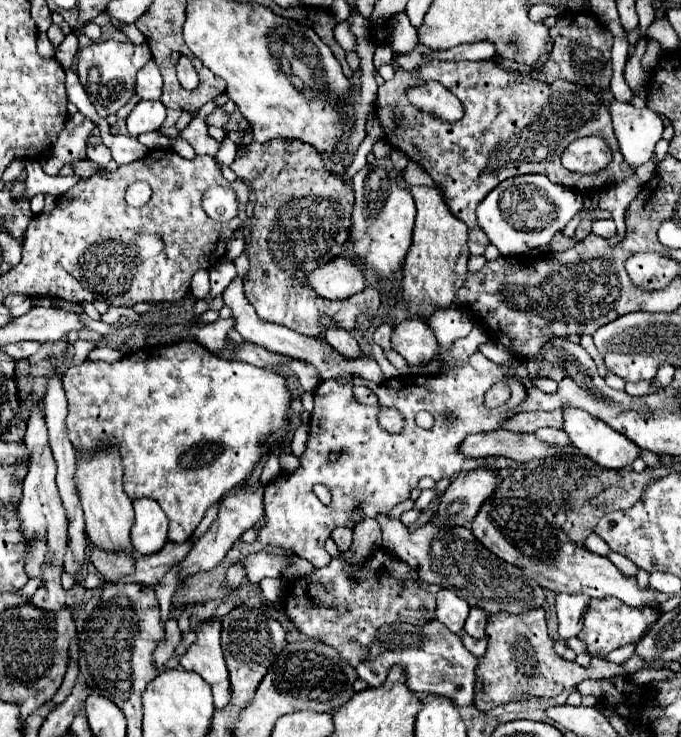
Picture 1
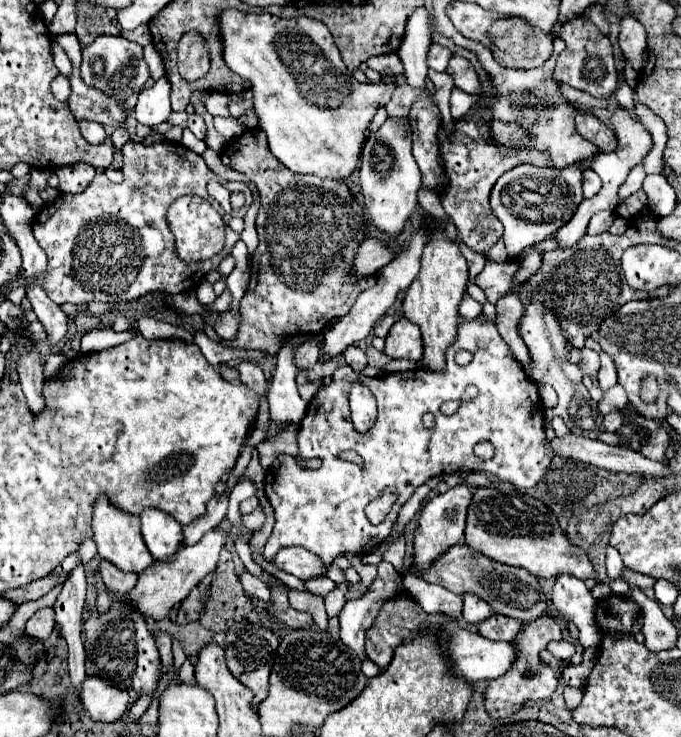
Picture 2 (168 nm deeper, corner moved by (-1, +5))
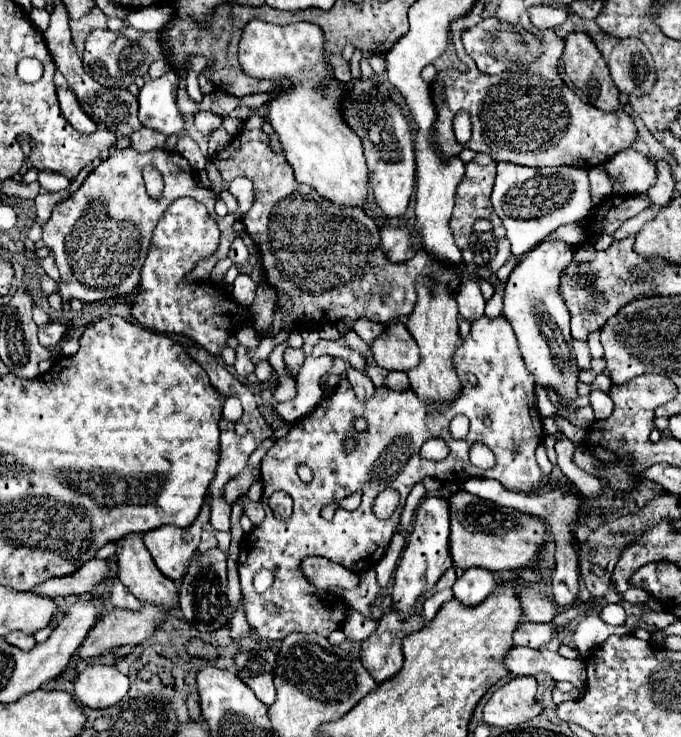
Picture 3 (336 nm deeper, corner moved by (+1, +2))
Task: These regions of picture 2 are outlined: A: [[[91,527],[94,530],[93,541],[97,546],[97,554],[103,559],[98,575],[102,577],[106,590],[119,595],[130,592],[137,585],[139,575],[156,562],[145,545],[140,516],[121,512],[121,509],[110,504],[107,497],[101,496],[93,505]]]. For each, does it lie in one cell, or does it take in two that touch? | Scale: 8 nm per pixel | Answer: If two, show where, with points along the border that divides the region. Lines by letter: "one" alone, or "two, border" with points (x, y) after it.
A: two, border (103, 560), (108, 560), (121, 570), (135, 572), (138, 575)

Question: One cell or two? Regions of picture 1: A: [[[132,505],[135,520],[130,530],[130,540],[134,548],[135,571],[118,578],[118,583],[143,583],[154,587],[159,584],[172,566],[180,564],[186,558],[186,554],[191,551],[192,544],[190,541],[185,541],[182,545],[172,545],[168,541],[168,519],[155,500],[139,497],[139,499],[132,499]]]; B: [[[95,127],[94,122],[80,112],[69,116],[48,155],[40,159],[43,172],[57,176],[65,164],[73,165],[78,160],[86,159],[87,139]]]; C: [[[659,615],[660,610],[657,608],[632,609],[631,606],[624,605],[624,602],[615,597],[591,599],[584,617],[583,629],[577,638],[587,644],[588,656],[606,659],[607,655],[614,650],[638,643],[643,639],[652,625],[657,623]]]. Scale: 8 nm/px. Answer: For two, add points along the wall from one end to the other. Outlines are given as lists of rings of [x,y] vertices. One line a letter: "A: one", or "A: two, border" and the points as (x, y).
A: two, border (167, 540), (159, 549), (152, 553), (134, 551)
B: one
C: one

